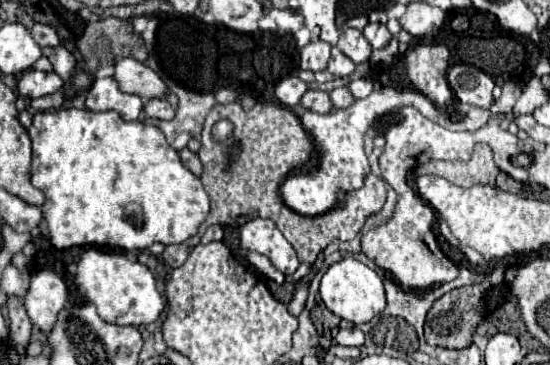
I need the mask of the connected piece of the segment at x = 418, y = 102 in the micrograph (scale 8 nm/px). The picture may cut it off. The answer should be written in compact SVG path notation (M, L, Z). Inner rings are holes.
M379 88L373 90L367 98L363 100L355 100L353 106L345 108L345 110L331 110L327 114L317 114L317 112L305 112L301 116L301 124L305 128L305 132L309 132L313 136L313 140L317 142L317 148L321 152L319 156L319 166L307 170L307 172L297 172L297 174L289 174L285 178L285 182L281 184L281 196L285 200L285 204L303 214L303 216L319 216L329 212L331 208L335 208L341 200L341 194L349 194L353 190L359 190L365 182L365 176L371 174L369 168L369 160L367 160L366 149L363 148L363 136L366 133L381 133L374 126L373 120L385 112L391 112L395 108L413 104L415 108L421 110L423 116L427 116L429 120L449 128L449 130L477 130L481 128L487 120L489 120L489 110L483 108L475 108L469 104L461 104L459 100L455 100L449 108L439 108L435 104L431 104L431 100L427 100L427 96L423 96L421 92L401 92L395 88ZM453 114L459 114L459 120L451 120Z

